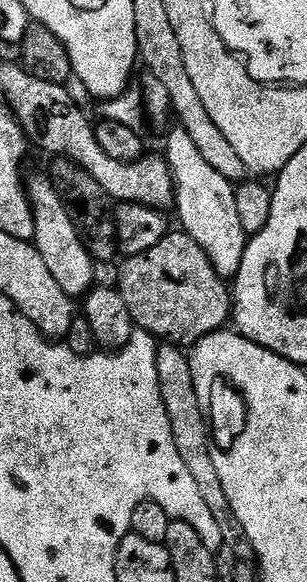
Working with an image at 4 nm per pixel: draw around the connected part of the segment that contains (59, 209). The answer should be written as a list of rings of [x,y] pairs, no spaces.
[[[47,176],[40,177],[37,181],[29,180],[26,188],[36,219],[34,244],[37,251],[42,255],[42,259],[46,259],[46,268],[50,270],[50,275],[54,275],[58,287],[62,287],[62,291],[66,291],[70,298],[83,298],[97,284],[98,265],[92,252],[88,250],[85,238],[76,228],[71,209],[65,205]]]

